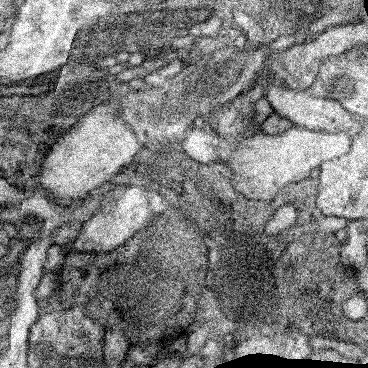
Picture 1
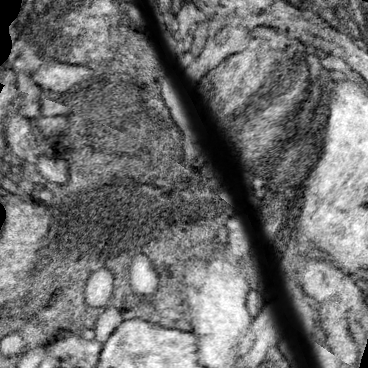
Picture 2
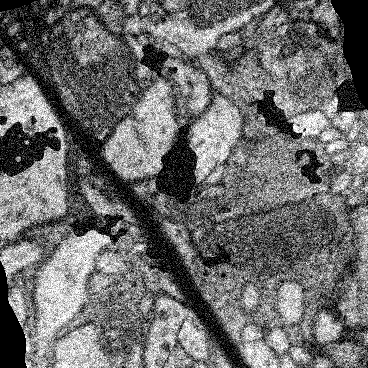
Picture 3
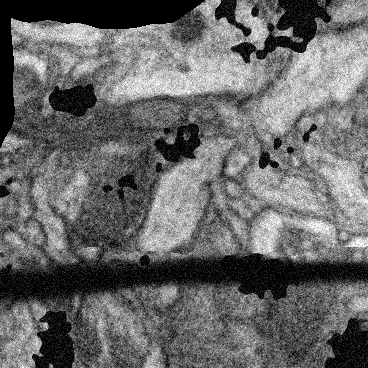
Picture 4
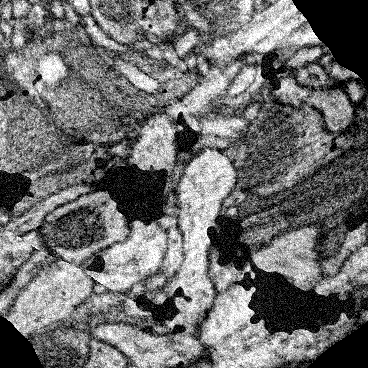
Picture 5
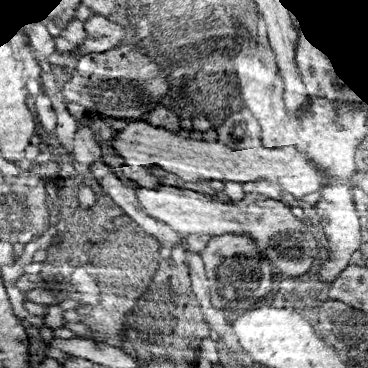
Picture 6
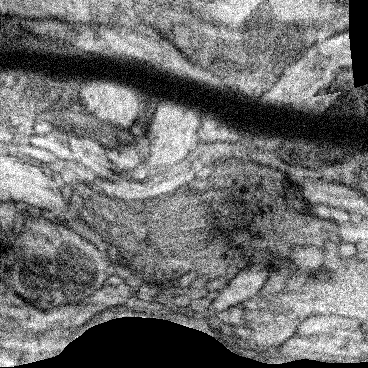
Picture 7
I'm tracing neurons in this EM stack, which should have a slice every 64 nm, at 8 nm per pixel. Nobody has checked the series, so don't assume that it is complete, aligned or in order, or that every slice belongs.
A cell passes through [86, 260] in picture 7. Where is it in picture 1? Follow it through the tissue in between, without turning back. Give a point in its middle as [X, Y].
[66, 352]

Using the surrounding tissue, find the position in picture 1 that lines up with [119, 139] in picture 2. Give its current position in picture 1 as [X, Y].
[168, 298]

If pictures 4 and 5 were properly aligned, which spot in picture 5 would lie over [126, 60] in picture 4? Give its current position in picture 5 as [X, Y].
[328, 261]

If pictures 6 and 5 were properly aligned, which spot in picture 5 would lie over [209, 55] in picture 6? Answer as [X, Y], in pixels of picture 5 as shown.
[287, 215]

